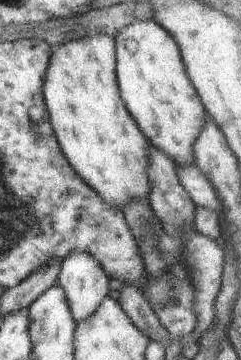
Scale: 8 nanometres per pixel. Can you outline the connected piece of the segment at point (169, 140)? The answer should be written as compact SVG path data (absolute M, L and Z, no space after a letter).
M152 20L145 22L133 22L123 29L115 38L116 48L116 77L121 100L125 104L127 112L137 122L139 130L147 138L151 146L161 150L165 156L169 156L176 165L187 166L193 164L193 146L205 122L208 114L195 90L191 80L187 76L185 65L180 54L177 42L159 24Z

